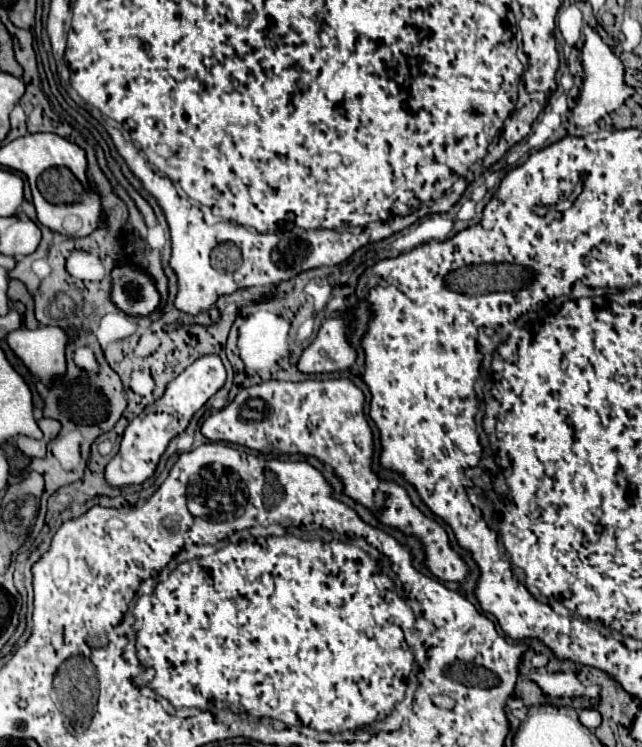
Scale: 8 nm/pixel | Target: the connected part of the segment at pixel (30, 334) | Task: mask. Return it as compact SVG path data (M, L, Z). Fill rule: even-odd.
M45 325L37 329L21 327L7 335L7 343L33 377L47 383L53 375L65 373L65 345L69 337L63 329Z

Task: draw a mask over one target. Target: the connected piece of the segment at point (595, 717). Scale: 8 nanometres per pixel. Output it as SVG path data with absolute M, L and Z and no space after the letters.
M581 709L579 711L579 719L589 729L597 729L601 725L601 715L595 709Z

